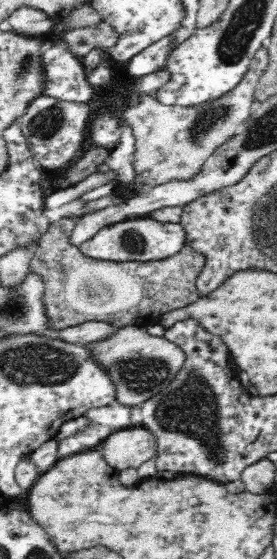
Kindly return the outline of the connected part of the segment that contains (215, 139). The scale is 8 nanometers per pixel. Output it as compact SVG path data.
M249 69L234 90L208 105L184 108L160 104L154 100L153 93L144 93L136 104L131 104L122 112L124 124L133 130L135 152L132 162L135 176L127 185L119 185L119 189L109 196L87 202L84 212L102 210L108 206L122 204L125 200L136 196L148 187L158 186L168 181L190 181L199 174L207 158L234 136L250 116L254 89L258 86L261 71Z

